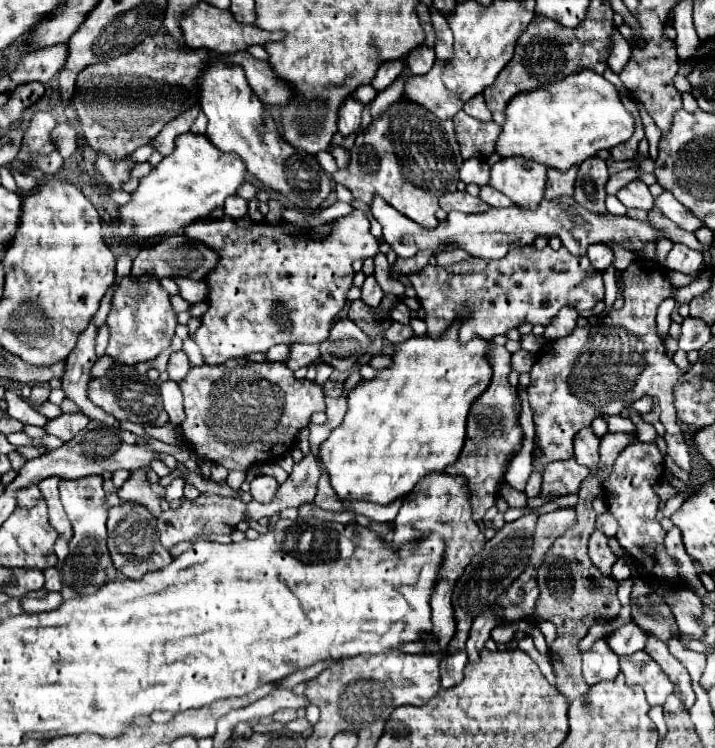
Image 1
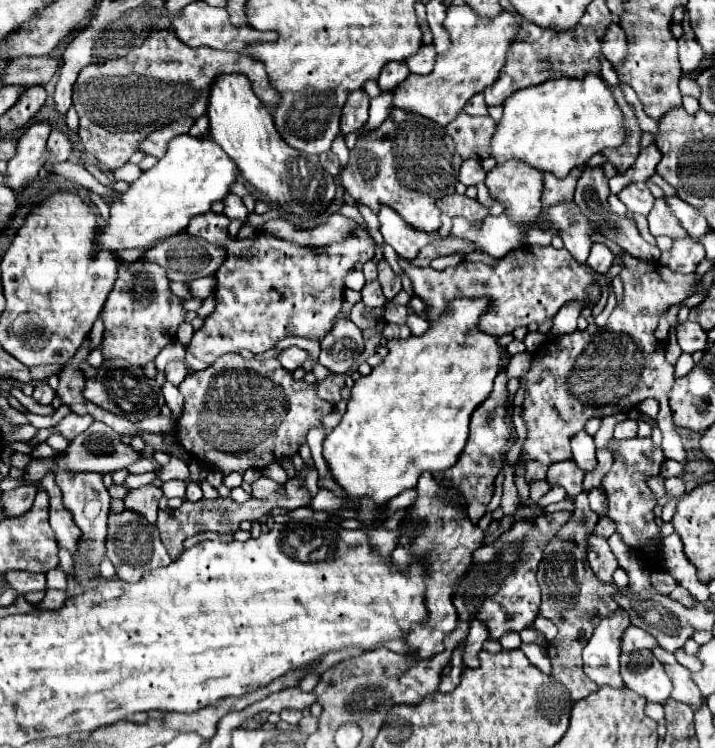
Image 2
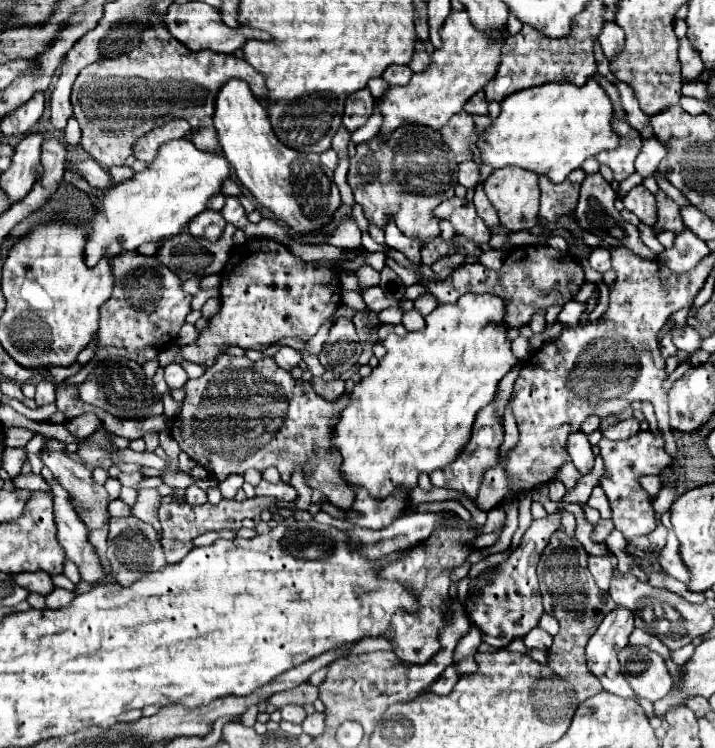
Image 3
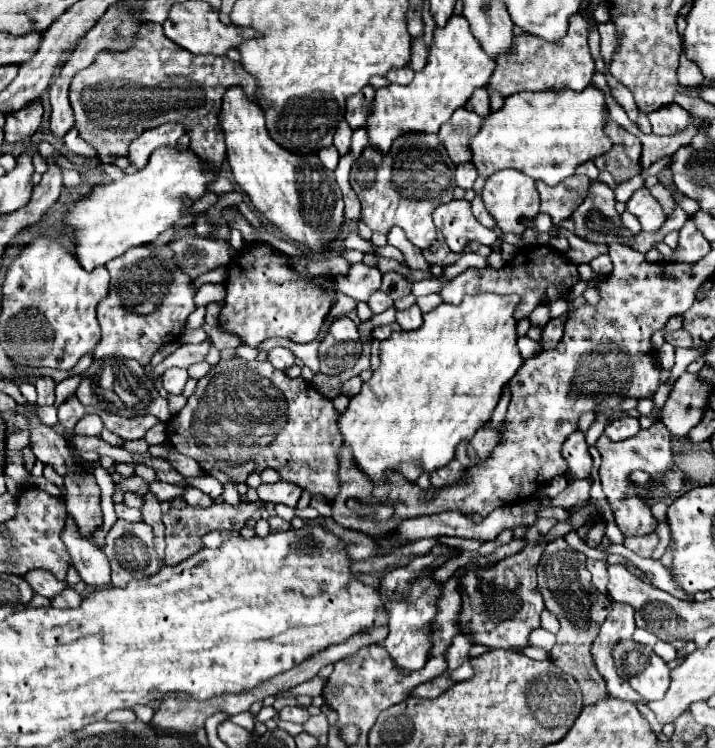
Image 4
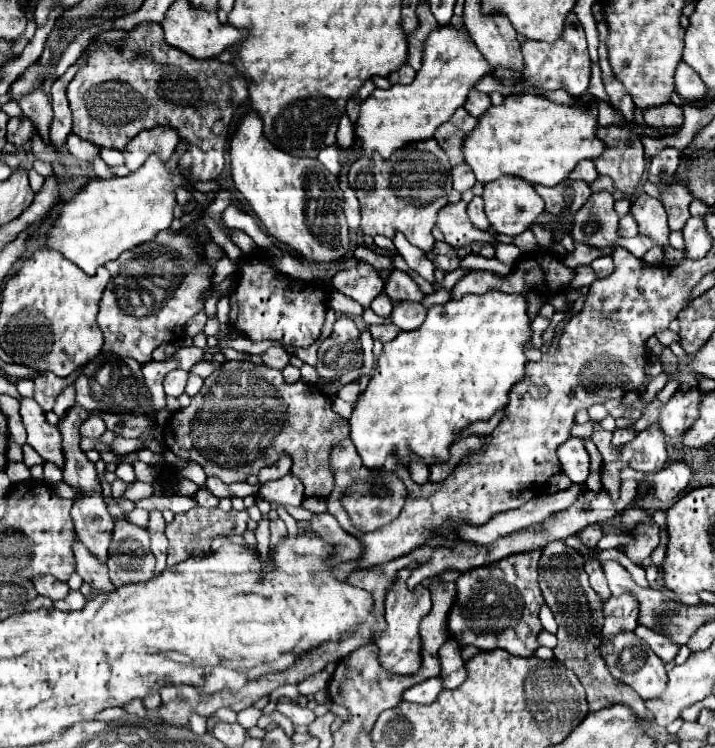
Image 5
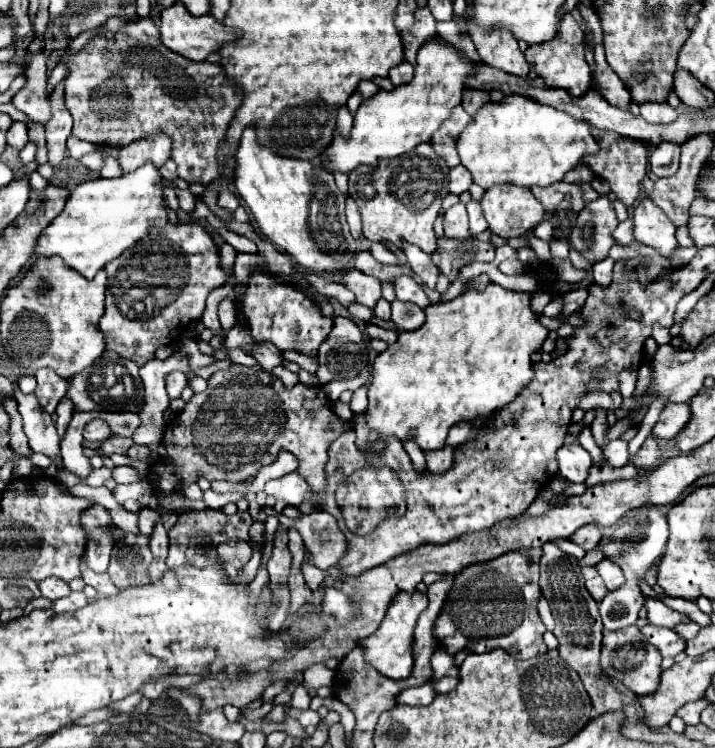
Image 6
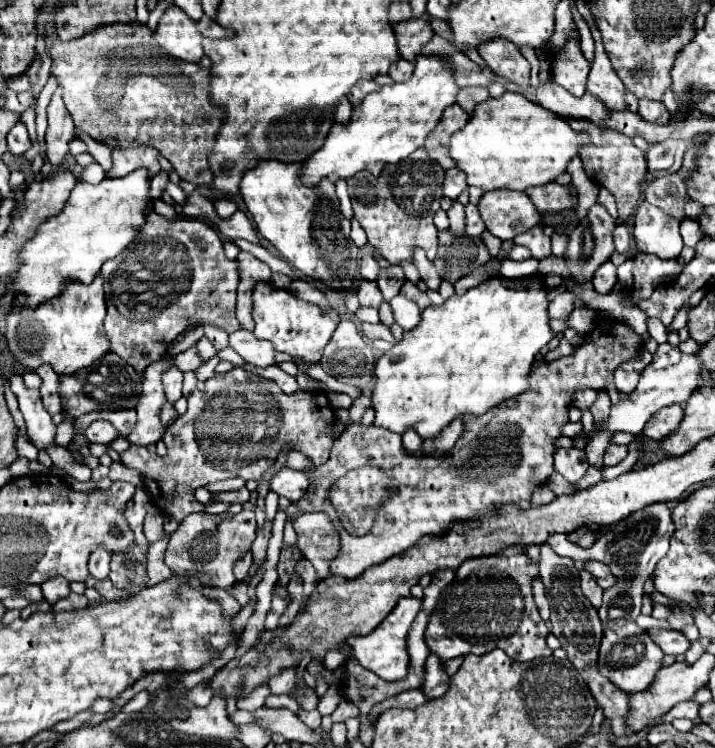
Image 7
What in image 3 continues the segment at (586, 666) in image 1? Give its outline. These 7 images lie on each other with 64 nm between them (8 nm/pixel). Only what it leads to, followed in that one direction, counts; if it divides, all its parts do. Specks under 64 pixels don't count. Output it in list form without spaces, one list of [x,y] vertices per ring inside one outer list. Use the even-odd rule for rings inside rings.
[[[614,608],[612,612],[608,612],[608,616],[604,616],[602,624],[598,626],[596,634],[588,640],[588,646],[586,646],[586,662],[588,662],[588,670],[600,680],[600,684],[604,686],[604,690],[612,692],[612,694],[618,694],[622,698],[630,696],[630,698],[636,698],[636,694],[632,692],[630,684],[624,680],[622,672],[620,672],[620,662],[618,662],[618,652],[628,644],[628,636],[630,632],[634,630],[634,618],[632,618],[632,612],[628,608]]]

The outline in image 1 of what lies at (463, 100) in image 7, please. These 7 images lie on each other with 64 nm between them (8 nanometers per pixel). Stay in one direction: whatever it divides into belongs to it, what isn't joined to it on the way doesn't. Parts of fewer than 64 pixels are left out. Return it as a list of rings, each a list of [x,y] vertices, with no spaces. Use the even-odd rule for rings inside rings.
[[[480,94],[480,96],[474,96],[472,100],[468,100],[468,104],[464,104],[464,112],[466,112],[468,116],[476,118],[476,120],[484,120],[484,122],[492,120],[492,114],[488,112],[488,108],[486,108],[486,104],[484,104],[482,94]]]

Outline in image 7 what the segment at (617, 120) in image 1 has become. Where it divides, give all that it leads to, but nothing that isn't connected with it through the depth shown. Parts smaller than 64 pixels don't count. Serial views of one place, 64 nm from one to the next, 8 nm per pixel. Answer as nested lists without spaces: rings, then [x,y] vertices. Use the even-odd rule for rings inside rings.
[[[504,92],[500,98],[488,98],[486,102],[476,106],[468,124],[452,136],[450,156],[456,160],[456,166],[466,172],[470,186],[478,186],[484,192],[496,188],[526,190],[532,186],[544,186],[548,182],[554,182],[560,174],[566,172],[568,162],[580,152],[580,148],[588,144],[592,144],[590,134],[572,130],[566,118],[526,100],[522,94]]]

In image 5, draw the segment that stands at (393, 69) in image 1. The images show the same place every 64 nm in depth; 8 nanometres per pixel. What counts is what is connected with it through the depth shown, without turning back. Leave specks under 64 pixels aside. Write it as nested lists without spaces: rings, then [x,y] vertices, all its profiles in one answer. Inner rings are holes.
[[[404,64],[400,70],[396,70],[396,72],[390,72],[390,76],[388,76],[388,80],[392,82],[392,84],[410,84],[412,80],[414,80],[414,70],[408,66],[408,64]]]

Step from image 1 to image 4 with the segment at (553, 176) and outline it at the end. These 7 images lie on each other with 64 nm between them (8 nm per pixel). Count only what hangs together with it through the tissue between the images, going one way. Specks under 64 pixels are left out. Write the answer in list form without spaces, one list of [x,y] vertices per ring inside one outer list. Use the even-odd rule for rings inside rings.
[[[572,174],[564,184],[556,184],[556,188],[548,188],[548,184],[536,184],[540,192],[540,212],[552,216],[552,222],[558,224],[560,220],[572,216],[572,212],[582,204],[590,178],[584,174]]]

